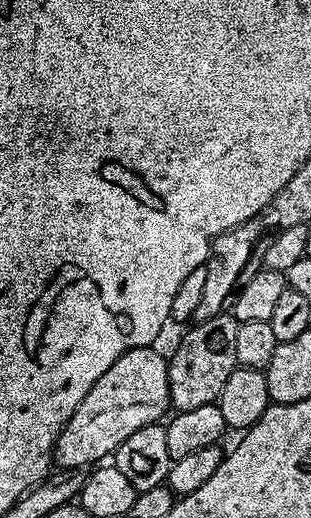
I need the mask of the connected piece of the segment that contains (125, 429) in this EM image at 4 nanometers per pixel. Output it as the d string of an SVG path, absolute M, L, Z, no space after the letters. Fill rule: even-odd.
M144 346L124 352L102 375L102 378L94 383L90 391L86 391L86 399L82 399L82 403L78 403L74 415L70 415L66 427L62 427L52 448L52 463L57 470L87 470L89 467L103 462L115 454L117 448L132 435L134 430L157 424L162 419L160 417L166 411L169 412L171 401L169 399L168 362L167 358L164 355L161 356L155 349L153 346Z

